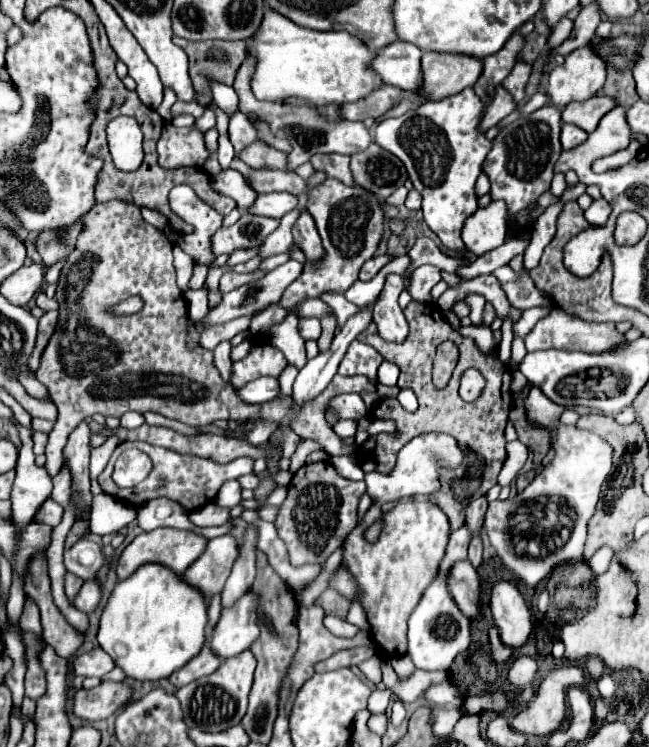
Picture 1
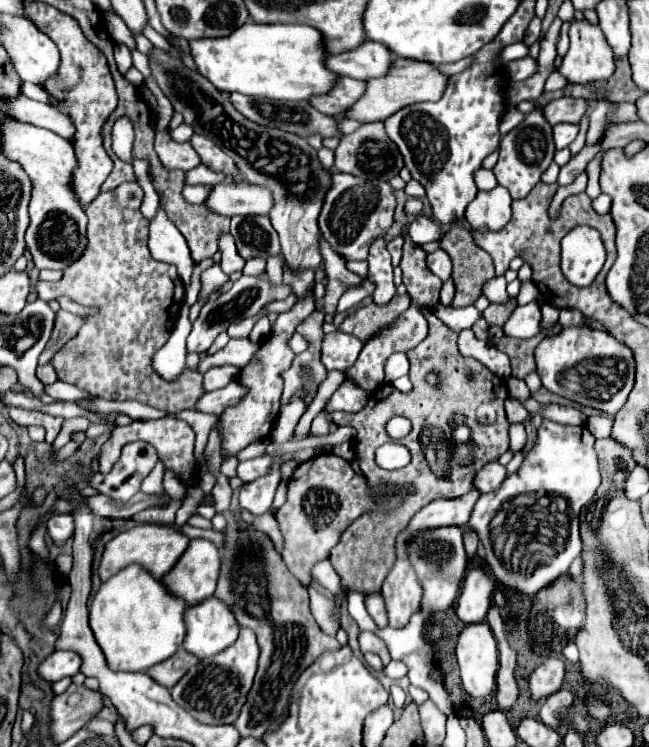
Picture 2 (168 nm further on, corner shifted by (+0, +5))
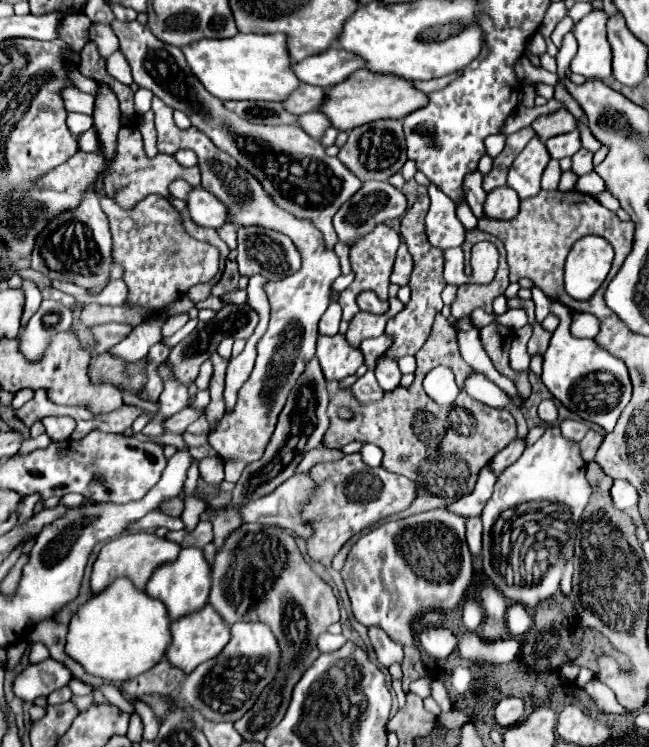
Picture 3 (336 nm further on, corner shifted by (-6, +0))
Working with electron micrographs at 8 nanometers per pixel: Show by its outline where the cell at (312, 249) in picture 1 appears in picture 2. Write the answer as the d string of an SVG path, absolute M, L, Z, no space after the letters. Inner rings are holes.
M322 240L322 258L326 262L326 278L328 278L328 292L326 298L316 302L318 308L322 308L326 314L332 314L336 310L336 304L340 296L350 286L360 286L362 278L346 268L346 260L338 256L324 240Z

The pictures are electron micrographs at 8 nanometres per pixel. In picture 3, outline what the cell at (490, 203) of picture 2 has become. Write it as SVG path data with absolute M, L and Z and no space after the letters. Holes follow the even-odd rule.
M498 187L488 193L486 203L484 203L484 213L488 219L498 219L498 221L508 221L514 219L520 207L518 195L510 187Z

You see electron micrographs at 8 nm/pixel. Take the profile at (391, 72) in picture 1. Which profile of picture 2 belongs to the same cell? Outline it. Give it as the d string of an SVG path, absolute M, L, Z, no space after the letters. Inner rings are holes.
M366 40L352 50L326 56L324 66L338 76L368 80L374 76L384 76L386 68L390 68L390 58L390 52L386 52L382 44Z

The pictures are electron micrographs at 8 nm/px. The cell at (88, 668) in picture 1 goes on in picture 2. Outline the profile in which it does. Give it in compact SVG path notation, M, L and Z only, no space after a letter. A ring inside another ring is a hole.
M56 650L38 664L38 676L50 684L64 676L74 676L78 670L80 670L80 656L76 652Z

